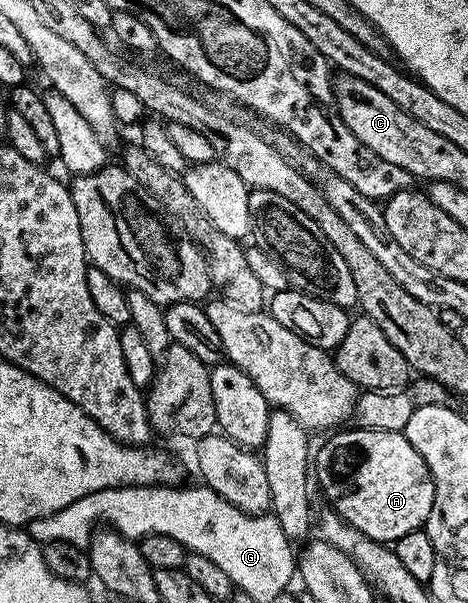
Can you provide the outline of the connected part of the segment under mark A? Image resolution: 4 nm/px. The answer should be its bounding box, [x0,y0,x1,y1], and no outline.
[315,428,435,544]

